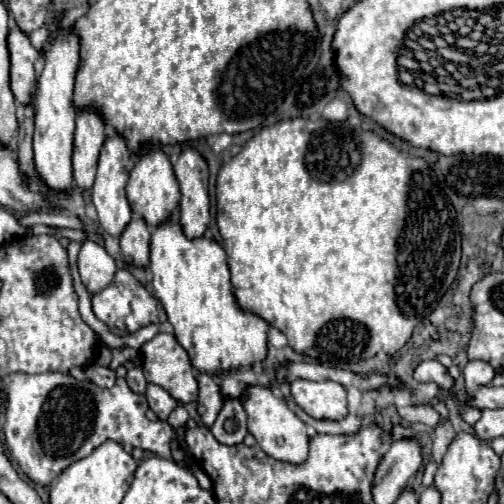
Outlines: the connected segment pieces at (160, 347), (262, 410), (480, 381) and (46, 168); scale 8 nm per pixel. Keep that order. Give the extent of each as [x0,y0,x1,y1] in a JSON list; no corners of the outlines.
[[140,334,198,404],[244,386,310,464],[462,360,496,396],[34,30,78,192]]

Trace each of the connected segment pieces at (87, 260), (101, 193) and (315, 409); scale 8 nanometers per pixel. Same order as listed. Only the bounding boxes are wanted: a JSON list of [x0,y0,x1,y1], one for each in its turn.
[[78,240,116,294],[92,136,134,236],[290,380,348,420]]

